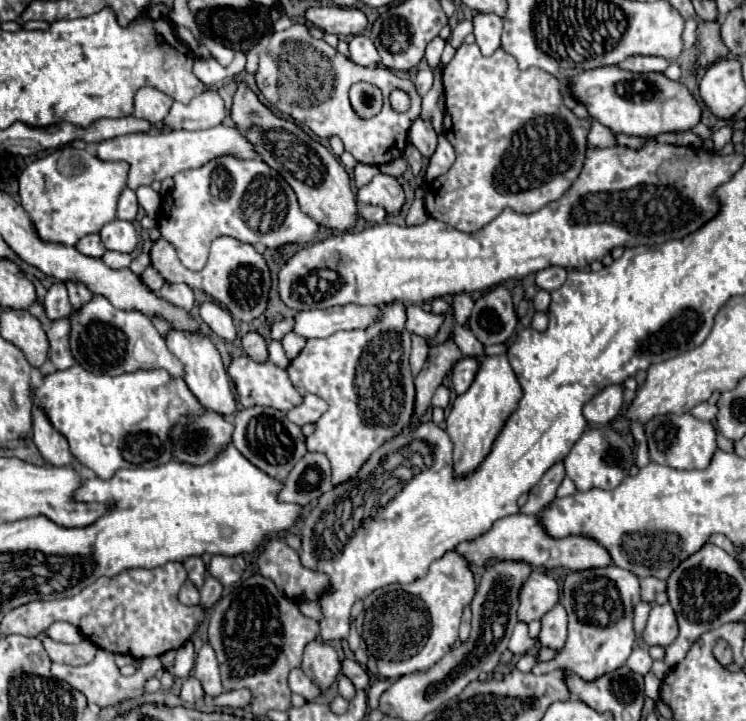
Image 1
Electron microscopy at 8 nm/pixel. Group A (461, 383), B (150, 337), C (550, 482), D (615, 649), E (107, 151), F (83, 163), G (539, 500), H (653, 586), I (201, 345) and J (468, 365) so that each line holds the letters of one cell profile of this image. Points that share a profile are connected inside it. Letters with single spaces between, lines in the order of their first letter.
A J
B
C G
D
E
F
H
I

